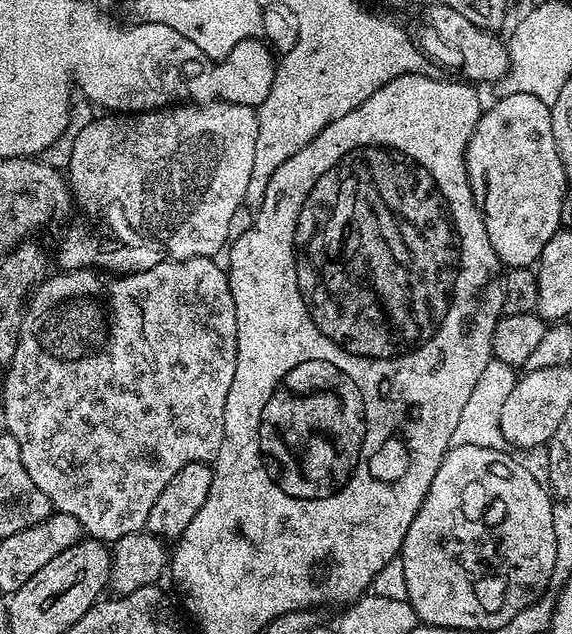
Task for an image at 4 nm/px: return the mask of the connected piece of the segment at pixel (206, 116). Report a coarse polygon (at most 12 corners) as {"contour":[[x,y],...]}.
{"contour":[[254,107],[89,122],[62,271],[213,258],[247,196]]}

